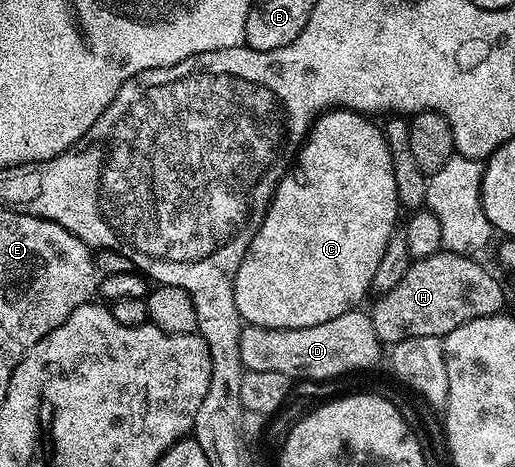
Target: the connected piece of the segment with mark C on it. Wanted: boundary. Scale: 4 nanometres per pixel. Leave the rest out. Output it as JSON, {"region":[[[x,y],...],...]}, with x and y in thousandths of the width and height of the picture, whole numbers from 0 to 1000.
{"region":[[[676,231],[639,236],[614,251],[612,266],[598,281],[598,298],[584,308],[571,349],[536,396],[536,413],[520,437],[520,456],[513,460],[505,490],[493,501],[462,570],[462,587],[454,595],[454,647],[476,696],[499,694],[511,702],[617,698],[625,690],[641,690],[641,681],[656,681],[656,672],[685,666],[697,653],[691,649],[718,625],[722,597],[734,578],[734,561],[742,555],[742,535],[750,535],[750,518],[771,495],[769,452],[777,454],[781,443],[769,413],[757,321],[751,319],[744,281],[736,272],[728,274],[715,257],[720,255],[713,246],[682,240]]]}

